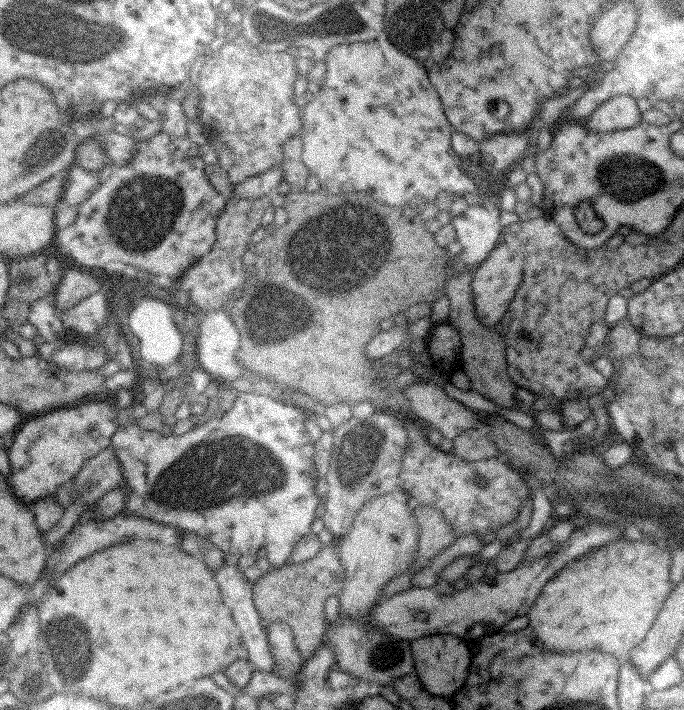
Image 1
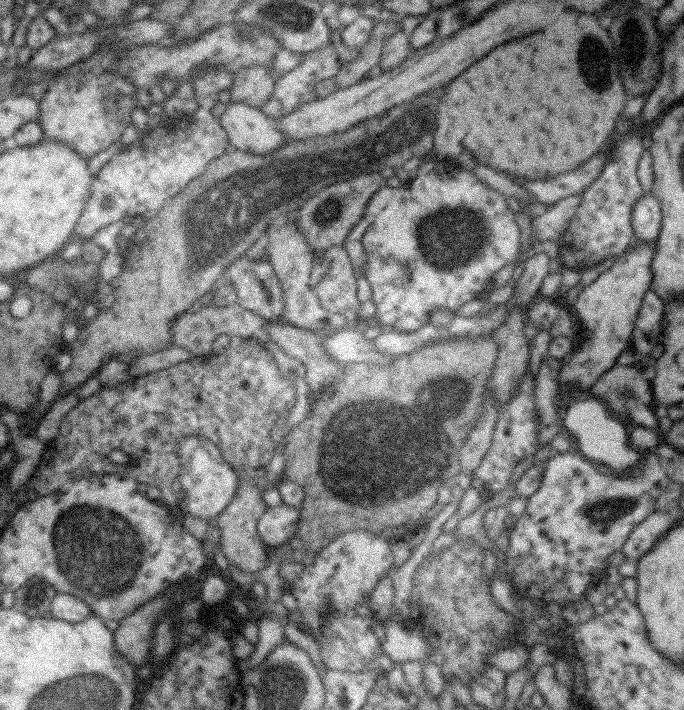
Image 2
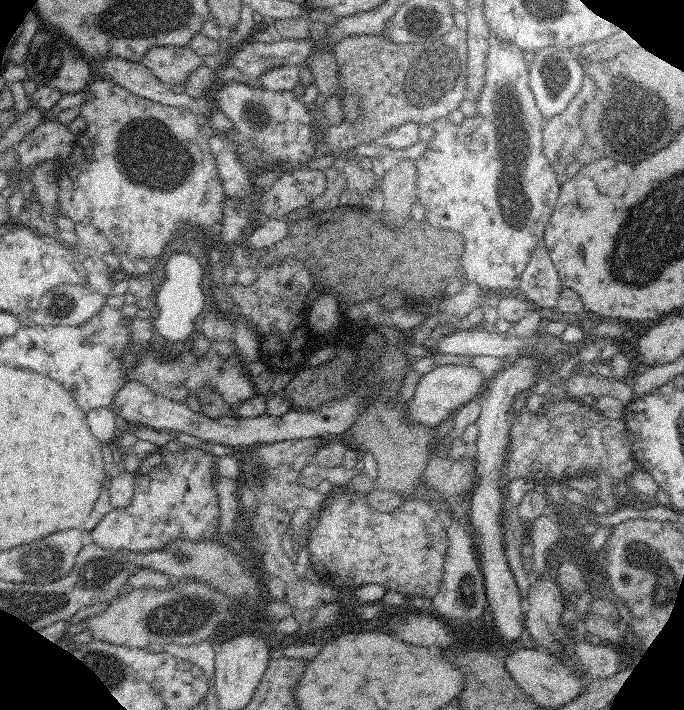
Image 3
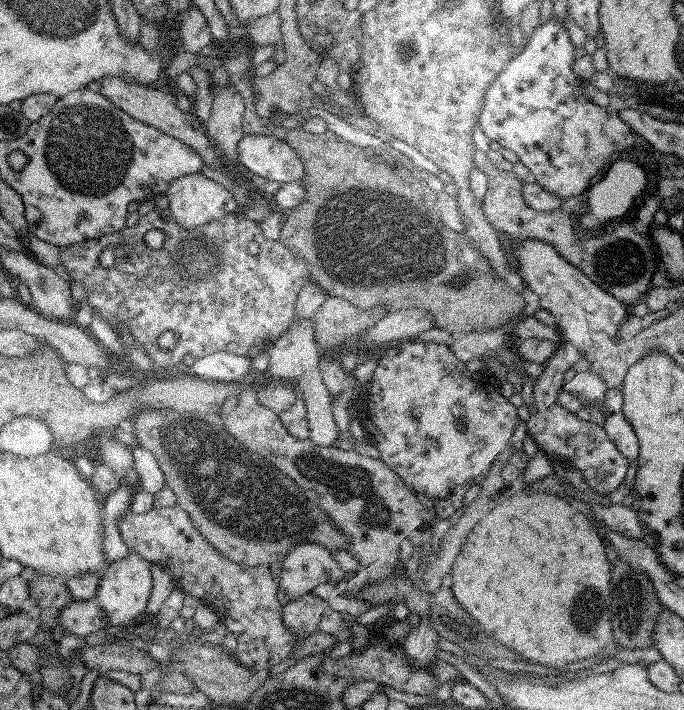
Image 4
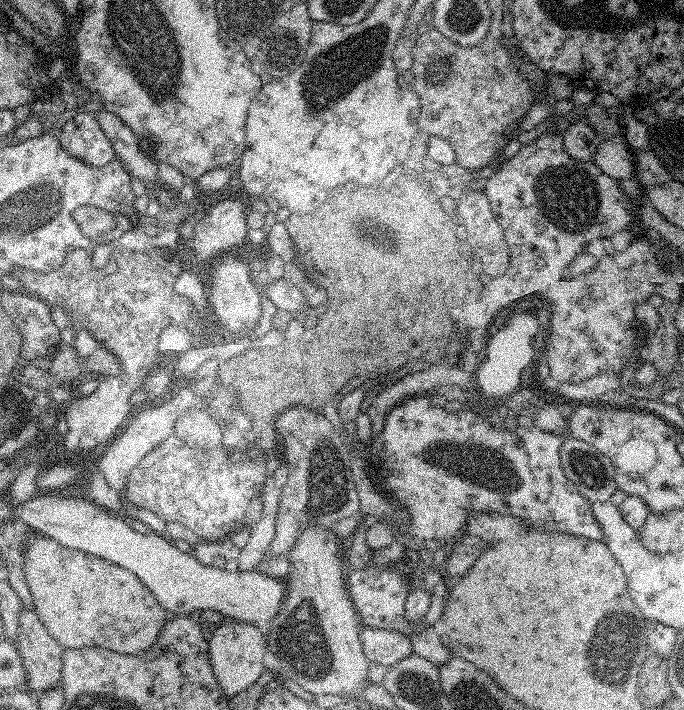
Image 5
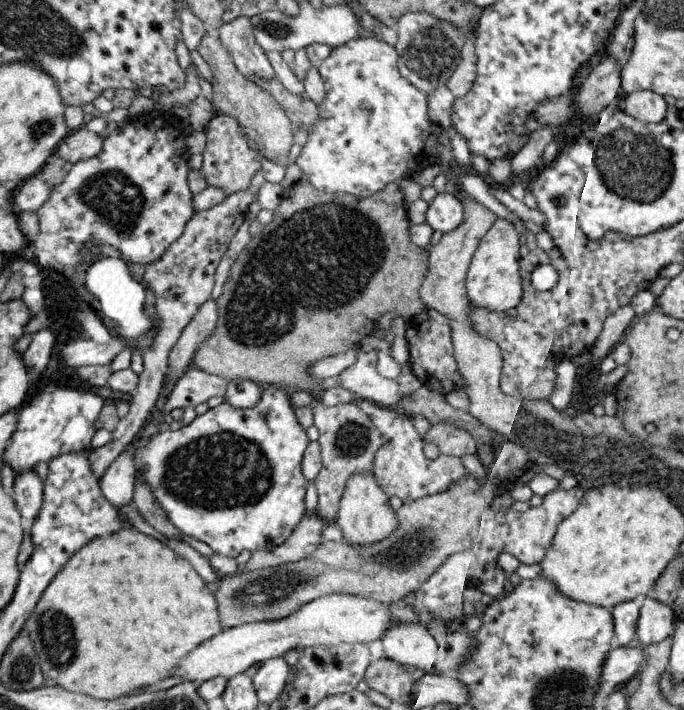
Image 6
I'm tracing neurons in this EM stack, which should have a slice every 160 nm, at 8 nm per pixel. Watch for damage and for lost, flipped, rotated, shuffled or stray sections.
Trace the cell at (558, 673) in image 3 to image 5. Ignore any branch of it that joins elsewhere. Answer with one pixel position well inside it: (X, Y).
(180, 583)

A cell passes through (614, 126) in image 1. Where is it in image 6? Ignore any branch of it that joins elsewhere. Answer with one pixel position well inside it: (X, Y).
(650, 108)

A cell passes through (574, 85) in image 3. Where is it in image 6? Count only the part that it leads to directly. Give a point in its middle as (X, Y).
(334, 25)

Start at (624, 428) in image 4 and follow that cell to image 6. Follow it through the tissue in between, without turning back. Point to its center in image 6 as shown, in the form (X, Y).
(29, 489)

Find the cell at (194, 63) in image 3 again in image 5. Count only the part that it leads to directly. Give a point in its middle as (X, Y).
(674, 203)

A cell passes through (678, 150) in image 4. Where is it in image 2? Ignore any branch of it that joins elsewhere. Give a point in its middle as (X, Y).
(642, 538)

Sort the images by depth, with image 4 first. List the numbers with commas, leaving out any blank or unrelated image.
4, 2, 6, 1, 5, 3

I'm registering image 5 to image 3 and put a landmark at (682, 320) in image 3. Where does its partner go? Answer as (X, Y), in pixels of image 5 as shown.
(95, 136)

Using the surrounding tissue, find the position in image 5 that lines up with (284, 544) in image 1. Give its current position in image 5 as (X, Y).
(394, 528)

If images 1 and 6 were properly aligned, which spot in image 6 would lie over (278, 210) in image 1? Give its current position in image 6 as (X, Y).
(259, 212)

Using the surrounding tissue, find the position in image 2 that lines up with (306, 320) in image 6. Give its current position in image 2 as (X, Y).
(388, 395)

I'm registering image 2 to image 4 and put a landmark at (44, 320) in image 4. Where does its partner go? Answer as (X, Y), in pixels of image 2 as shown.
(22, 419)

